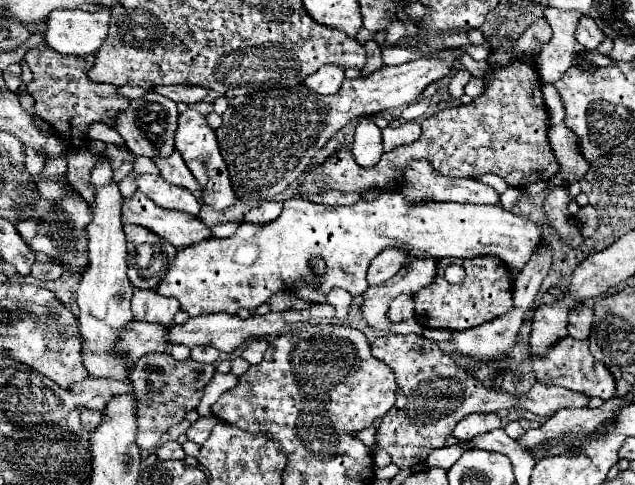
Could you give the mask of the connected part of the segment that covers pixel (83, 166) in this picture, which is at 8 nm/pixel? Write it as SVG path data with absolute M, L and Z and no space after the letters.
M79 150L79 152L69 152L69 170L67 170L67 180L69 184L91 204L95 202L95 186L91 184L91 170L97 164L97 154L91 154L89 150Z

